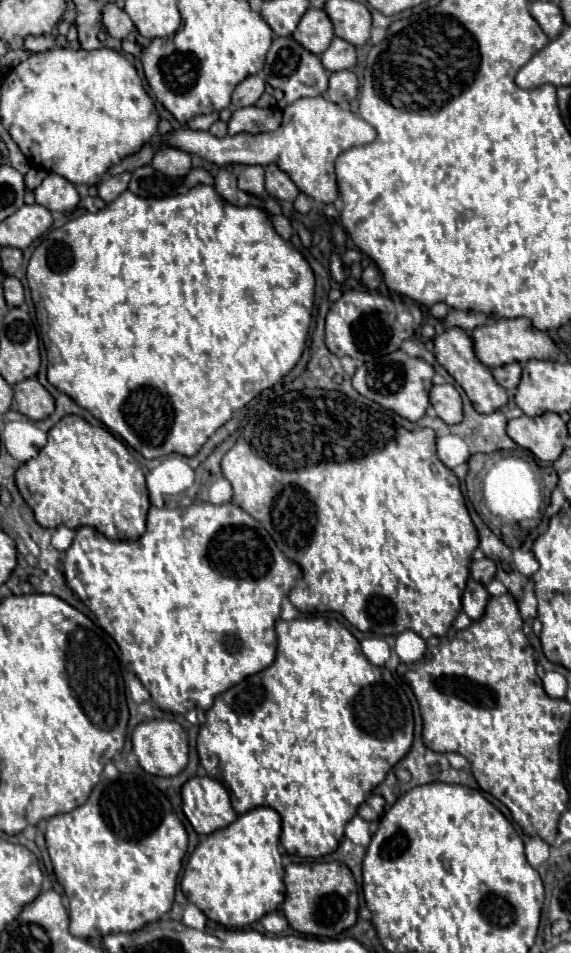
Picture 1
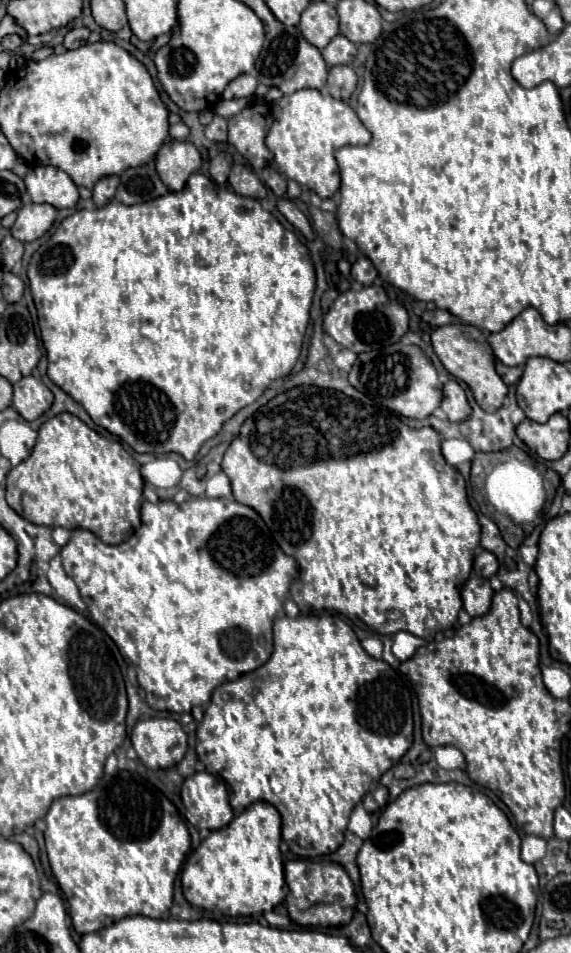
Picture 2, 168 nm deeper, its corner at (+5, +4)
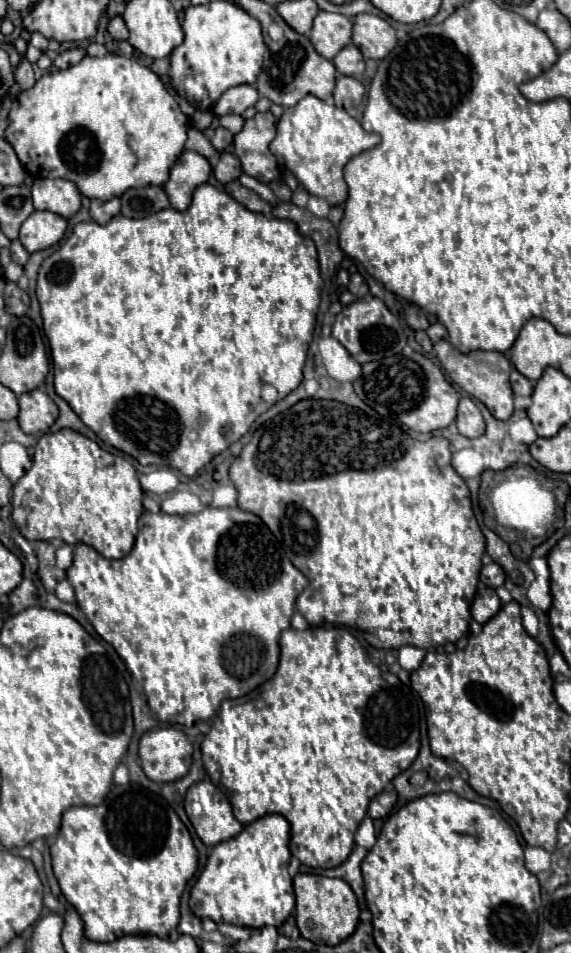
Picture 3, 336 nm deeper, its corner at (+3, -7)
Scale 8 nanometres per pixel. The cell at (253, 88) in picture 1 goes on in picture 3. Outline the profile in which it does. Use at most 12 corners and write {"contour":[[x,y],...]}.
{"contour":[[238,85],[222,93],[216,117],[242,115],[258,101],[254,85]]}

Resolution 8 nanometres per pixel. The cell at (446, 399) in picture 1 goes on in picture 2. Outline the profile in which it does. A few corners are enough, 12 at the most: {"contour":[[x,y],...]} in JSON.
{"contour":[[456,380],[442,386],[442,404],[450,422],[470,416],[466,392]]}

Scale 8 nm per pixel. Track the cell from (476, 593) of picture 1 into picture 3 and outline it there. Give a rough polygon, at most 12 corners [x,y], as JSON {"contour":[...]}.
{"contour":[[480,583],[472,617],[484,625],[500,611],[496,591]]}

